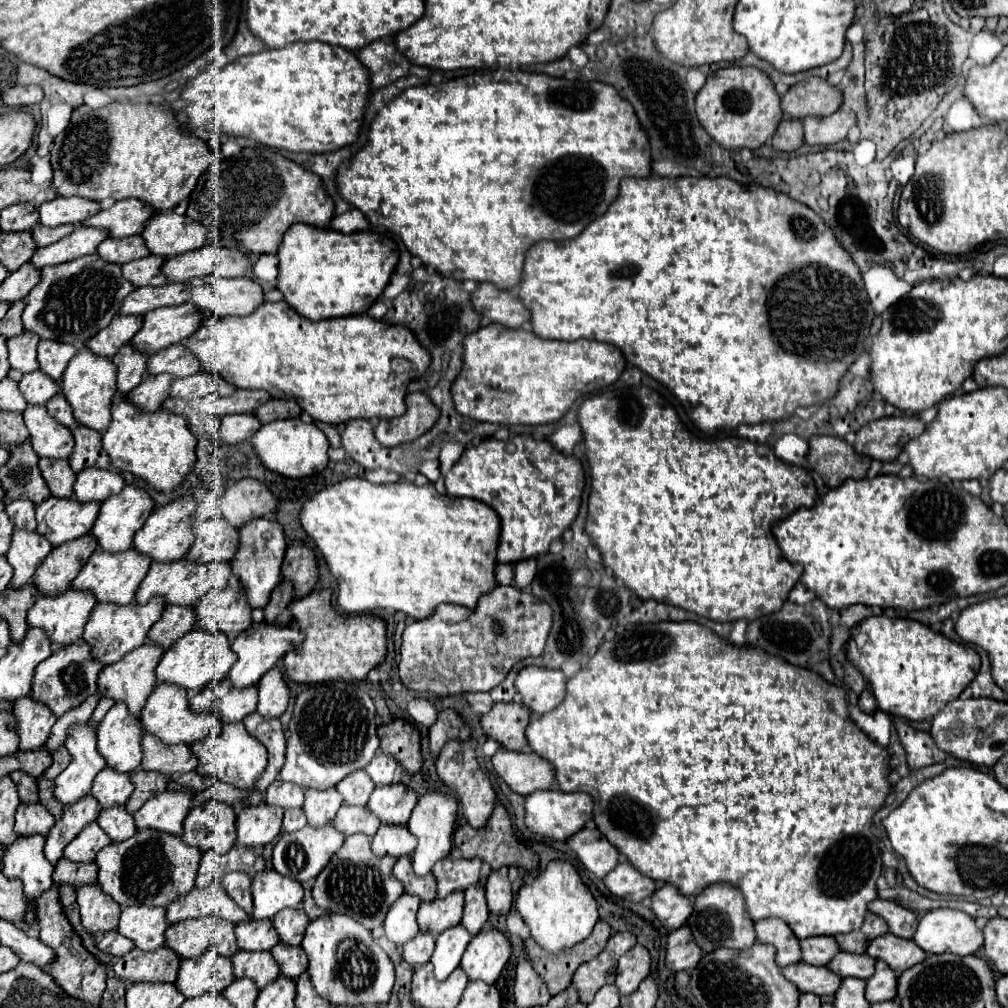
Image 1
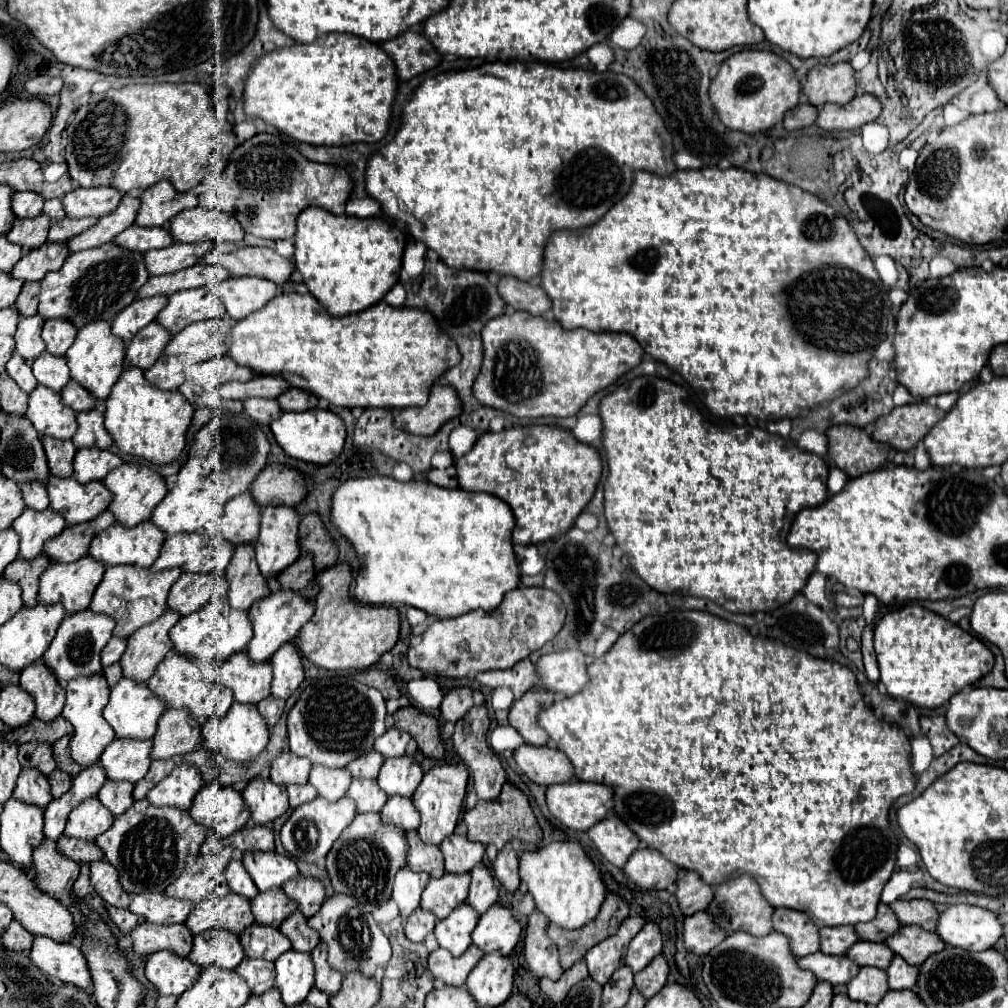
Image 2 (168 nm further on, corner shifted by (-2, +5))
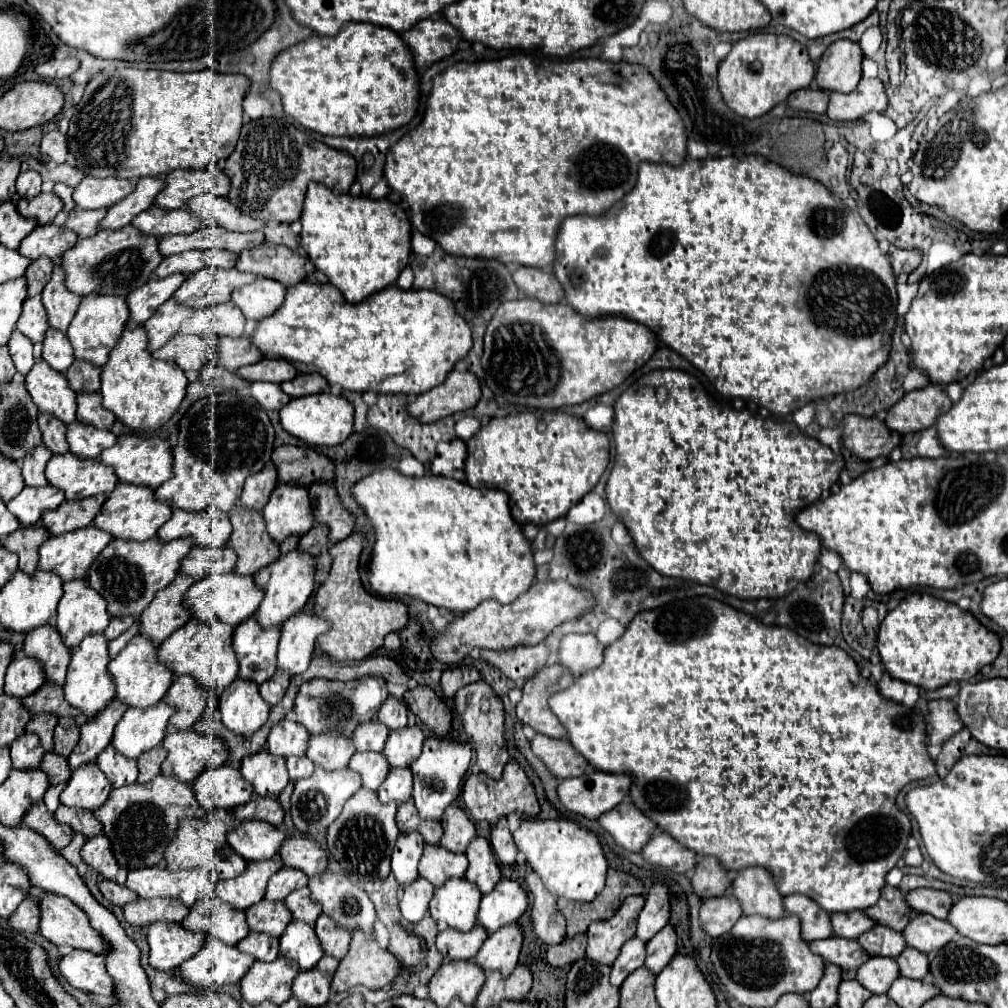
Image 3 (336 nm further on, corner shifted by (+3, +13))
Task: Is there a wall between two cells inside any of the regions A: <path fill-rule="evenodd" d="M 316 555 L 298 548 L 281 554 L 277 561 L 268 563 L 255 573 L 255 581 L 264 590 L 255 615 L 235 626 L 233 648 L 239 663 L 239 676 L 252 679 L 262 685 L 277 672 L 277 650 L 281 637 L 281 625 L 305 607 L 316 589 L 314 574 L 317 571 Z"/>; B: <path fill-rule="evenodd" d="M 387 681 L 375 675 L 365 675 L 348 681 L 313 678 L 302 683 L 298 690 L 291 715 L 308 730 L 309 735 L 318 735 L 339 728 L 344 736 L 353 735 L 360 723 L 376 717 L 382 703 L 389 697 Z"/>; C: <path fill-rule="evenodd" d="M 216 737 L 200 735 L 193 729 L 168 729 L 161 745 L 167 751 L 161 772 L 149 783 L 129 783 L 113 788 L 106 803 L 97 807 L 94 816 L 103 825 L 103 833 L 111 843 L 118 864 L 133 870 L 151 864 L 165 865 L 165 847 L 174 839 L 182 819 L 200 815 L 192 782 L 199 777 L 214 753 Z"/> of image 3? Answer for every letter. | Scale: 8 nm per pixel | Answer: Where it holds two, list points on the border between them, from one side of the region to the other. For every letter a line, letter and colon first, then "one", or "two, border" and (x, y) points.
A: two, border (255, 615), (255, 618), (263, 626), (280, 626)
B: one
C: two, border (160, 772), (167, 775), (172, 774), (191, 784)

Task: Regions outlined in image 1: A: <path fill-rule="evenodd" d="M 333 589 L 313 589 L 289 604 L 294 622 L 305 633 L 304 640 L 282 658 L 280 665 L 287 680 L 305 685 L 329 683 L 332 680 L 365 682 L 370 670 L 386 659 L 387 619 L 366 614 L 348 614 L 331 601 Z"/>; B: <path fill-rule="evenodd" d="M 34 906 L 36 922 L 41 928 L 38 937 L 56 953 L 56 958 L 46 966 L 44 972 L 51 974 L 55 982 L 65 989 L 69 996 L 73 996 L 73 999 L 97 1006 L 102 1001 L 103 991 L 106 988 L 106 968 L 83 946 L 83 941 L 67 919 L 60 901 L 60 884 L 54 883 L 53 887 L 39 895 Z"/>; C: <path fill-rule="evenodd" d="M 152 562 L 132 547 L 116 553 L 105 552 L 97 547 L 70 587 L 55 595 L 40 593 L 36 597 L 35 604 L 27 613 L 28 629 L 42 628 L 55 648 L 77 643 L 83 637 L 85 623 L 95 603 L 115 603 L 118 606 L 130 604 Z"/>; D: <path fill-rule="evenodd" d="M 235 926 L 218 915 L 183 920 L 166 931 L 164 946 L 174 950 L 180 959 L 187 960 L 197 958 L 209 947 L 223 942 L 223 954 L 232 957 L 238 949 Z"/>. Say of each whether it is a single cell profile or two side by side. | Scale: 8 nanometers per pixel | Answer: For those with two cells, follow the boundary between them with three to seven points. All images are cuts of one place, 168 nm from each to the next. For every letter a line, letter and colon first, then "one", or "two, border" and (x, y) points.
A: one
B: one
C: two, border (71, 586), (76, 590), (87, 590), (96, 602)
D: one

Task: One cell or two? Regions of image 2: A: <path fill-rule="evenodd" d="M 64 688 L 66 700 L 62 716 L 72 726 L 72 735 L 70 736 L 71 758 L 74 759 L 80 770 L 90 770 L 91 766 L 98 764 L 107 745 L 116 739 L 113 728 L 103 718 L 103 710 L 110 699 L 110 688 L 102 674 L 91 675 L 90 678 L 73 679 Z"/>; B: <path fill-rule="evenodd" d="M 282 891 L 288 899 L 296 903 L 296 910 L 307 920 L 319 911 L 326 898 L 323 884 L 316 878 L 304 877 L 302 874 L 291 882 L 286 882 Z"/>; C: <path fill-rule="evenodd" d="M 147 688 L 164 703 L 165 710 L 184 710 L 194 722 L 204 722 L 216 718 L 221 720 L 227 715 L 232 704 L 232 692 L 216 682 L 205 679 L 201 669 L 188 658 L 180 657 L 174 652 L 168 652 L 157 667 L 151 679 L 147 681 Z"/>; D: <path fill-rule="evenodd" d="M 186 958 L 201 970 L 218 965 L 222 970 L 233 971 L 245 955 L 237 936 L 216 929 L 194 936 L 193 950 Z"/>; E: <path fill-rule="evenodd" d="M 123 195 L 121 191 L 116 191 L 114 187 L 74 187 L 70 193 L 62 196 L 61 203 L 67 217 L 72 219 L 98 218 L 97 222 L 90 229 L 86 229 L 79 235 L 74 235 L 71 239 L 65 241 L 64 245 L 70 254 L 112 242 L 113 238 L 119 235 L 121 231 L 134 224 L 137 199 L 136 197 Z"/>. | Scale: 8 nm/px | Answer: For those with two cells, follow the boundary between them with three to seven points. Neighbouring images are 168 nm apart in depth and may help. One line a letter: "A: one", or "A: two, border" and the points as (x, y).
A: one
B: one
C: one
D: one
E: two, border (123, 196), (116, 207), (98, 218)

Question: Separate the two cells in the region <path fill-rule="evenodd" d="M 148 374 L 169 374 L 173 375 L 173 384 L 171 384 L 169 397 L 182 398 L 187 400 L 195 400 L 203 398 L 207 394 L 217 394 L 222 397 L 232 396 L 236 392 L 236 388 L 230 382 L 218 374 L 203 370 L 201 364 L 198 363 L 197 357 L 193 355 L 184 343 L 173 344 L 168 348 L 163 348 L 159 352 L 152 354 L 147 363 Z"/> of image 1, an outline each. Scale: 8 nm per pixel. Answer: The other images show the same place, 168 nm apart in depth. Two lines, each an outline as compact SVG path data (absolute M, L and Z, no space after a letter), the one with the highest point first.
M184 343L173 344L152 354L147 363L148 374L169 374L173 380L177 377L192 376L202 370L197 357L193 355Z
M201 370L187 377L177 377L171 384L169 397L195 400L207 394L217 394L222 397L232 396L236 388L218 374Z

